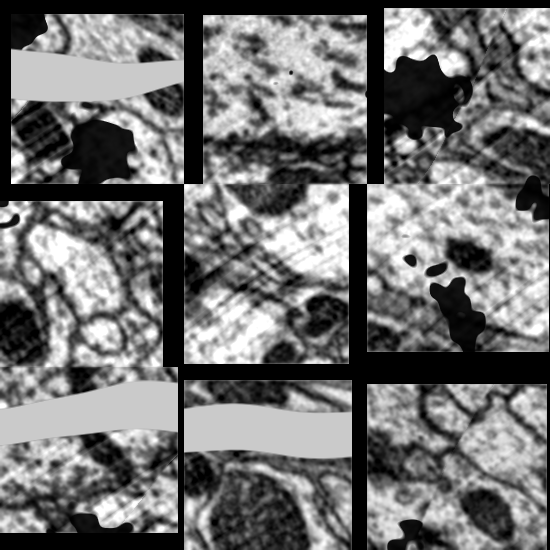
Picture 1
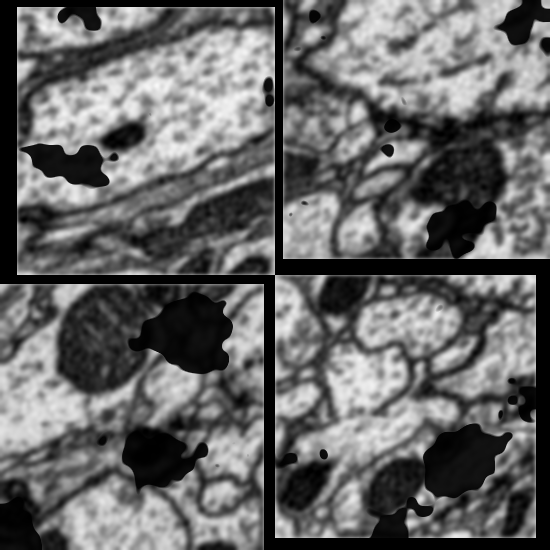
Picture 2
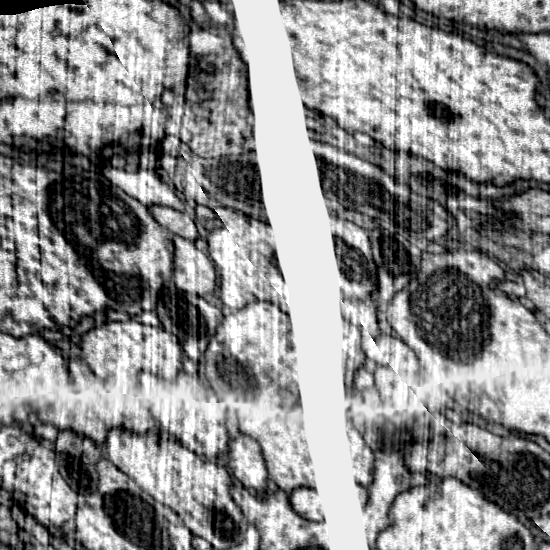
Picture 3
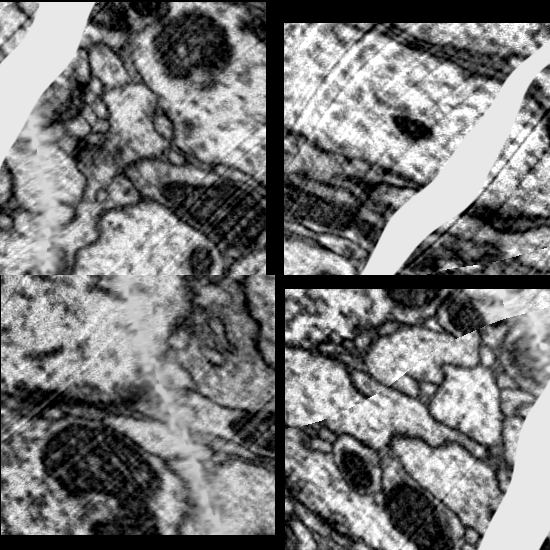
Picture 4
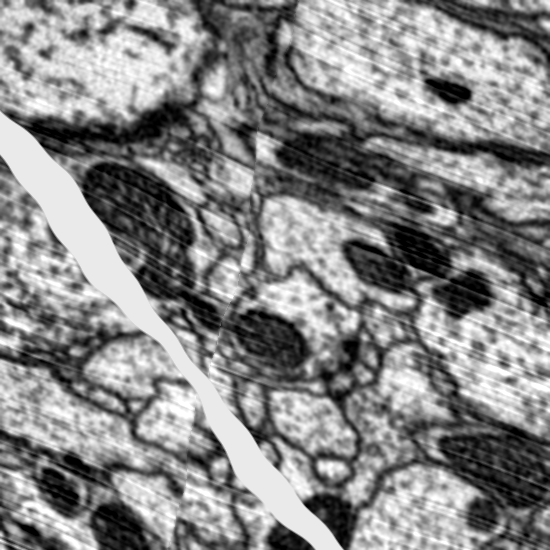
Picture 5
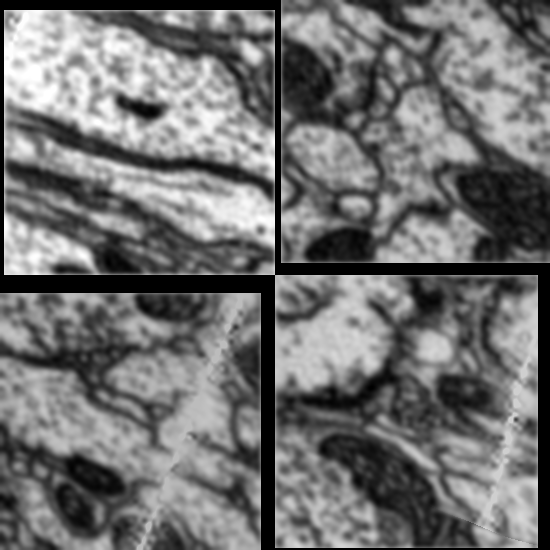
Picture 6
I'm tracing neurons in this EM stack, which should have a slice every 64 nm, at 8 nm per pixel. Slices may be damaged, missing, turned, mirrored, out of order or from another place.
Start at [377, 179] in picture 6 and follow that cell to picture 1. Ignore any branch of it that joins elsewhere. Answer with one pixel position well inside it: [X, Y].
[85, 274]

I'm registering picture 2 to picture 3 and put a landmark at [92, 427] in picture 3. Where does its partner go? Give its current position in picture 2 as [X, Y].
[467, 402]

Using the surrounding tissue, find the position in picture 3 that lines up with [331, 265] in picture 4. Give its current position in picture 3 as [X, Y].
[348, 236]

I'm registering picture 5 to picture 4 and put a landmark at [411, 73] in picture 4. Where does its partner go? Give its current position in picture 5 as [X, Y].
[455, 41]

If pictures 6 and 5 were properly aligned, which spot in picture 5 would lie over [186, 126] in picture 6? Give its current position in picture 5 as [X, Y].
[488, 106]

